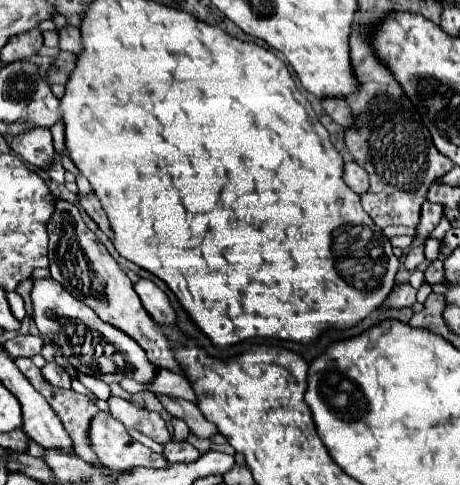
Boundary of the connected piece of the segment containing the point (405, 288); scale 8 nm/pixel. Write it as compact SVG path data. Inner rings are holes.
M405 283L405 285L399 285L391 291L387 303L391 307L411 307L415 303L415 295L417 295L417 291L409 283Z

